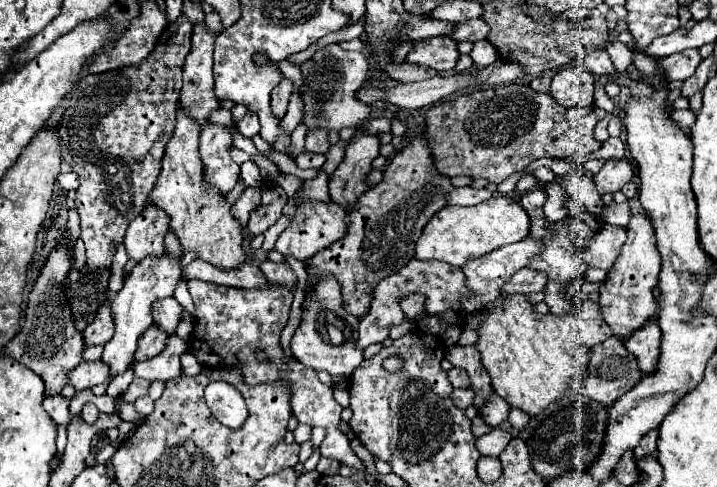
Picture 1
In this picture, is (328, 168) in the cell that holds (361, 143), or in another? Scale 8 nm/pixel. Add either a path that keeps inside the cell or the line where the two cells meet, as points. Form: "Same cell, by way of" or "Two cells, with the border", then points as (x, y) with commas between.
Two cells, with the border (329, 177), (332, 177), (334, 175), (336, 168), (338, 168), (340, 162), (342, 162), (342, 160), (344, 159), (347, 142)

